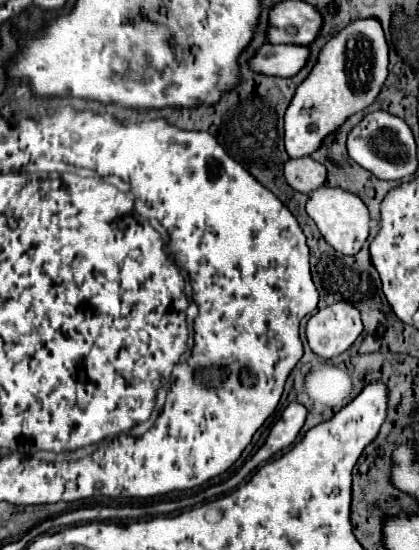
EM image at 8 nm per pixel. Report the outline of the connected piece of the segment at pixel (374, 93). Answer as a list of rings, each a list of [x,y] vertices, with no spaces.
[[[360,19],[344,27],[330,39],[306,81],[296,89],[296,95],[286,111],[286,151],[292,159],[312,155],[320,149],[324,137],[340,129],[348,117],[372,105],[388,79],[388,43],[376,19]]]

